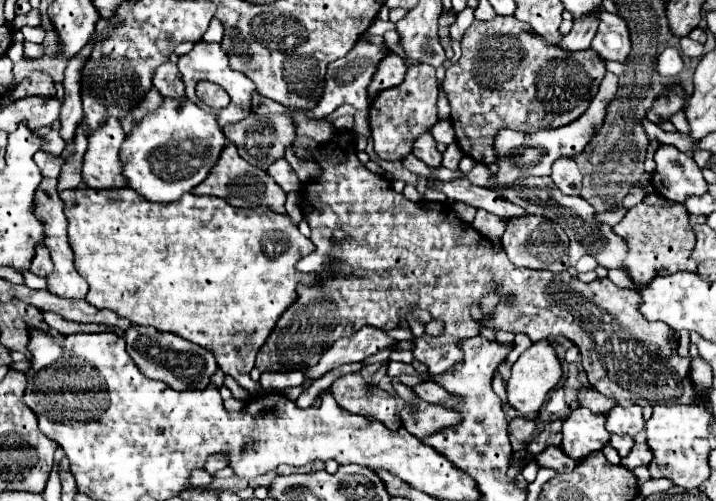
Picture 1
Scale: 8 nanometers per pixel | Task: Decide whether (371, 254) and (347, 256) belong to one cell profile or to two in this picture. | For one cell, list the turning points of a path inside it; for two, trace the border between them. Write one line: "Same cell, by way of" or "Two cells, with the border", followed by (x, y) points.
Same cell, by way of (359, 253)

